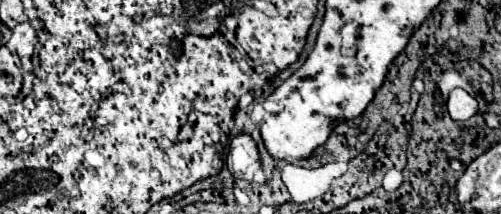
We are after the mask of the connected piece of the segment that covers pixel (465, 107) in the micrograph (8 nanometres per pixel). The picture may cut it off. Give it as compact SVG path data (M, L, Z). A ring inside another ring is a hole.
M454 90L448 98L448 112L454 120L468 120L478 112L478 102L466 90Z

